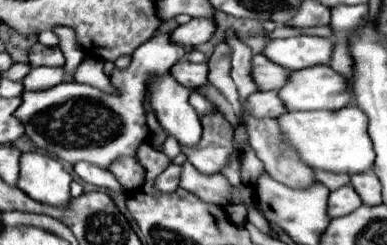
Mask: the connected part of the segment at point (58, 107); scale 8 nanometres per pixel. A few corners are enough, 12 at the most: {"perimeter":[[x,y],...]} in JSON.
{"perimeter":[[151,36],[121,96],[77,82],[23,92],[17,118],[41,152],[107,170],[149,140],[143,96],[187,54]]}

